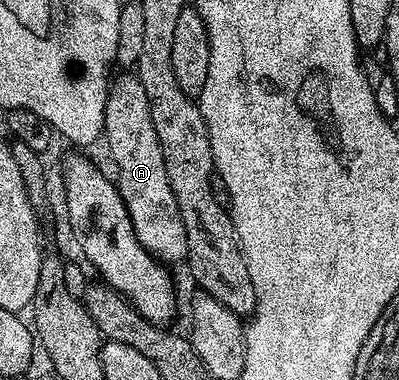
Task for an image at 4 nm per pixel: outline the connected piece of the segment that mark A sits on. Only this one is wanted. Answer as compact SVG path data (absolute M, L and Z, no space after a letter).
M123 71L118 77L119 74L110 82L103 120L107 149L117 169L115 182L129 211L138 241L152 256L173 265L173 262L182 262L187 256L187 236L176 195L165 171L165 155L161 155L161 143L153 128L149 95L145 95L145 86L134 72Z

